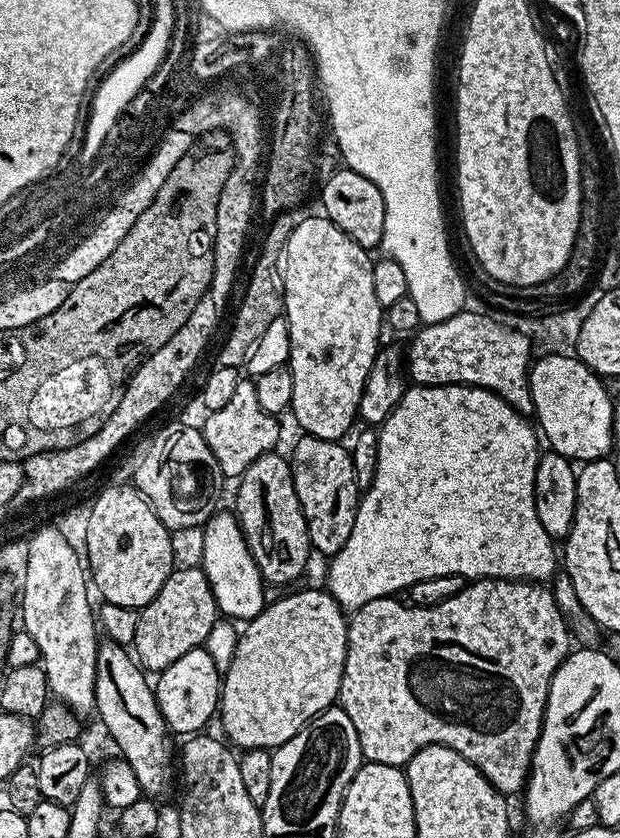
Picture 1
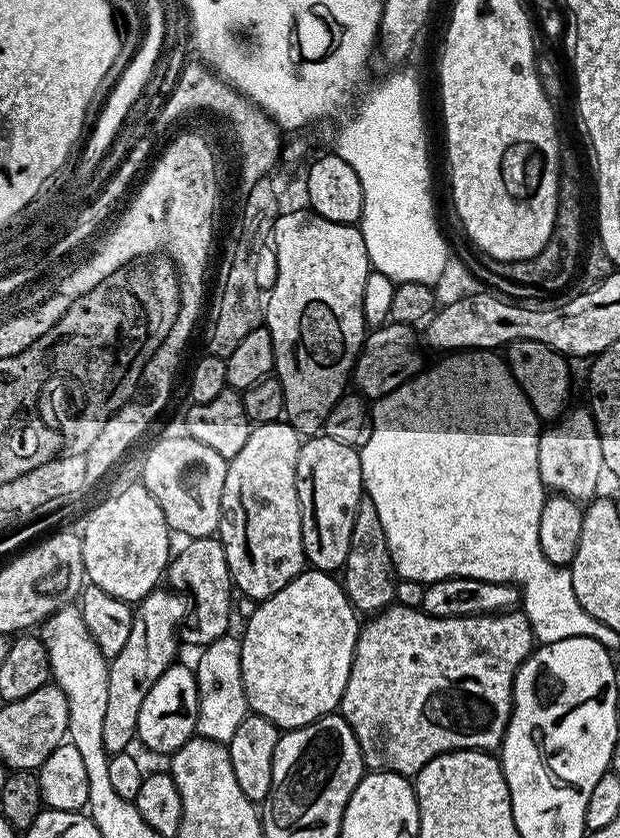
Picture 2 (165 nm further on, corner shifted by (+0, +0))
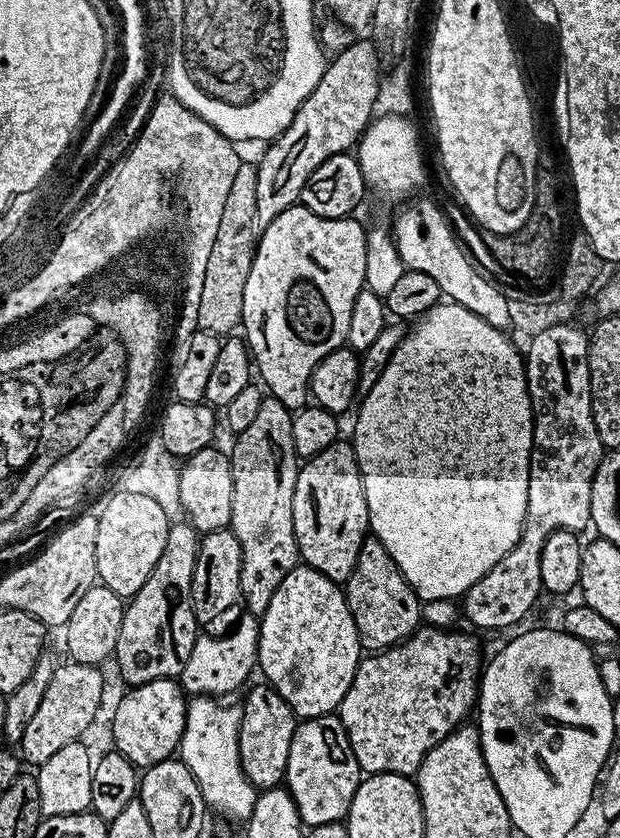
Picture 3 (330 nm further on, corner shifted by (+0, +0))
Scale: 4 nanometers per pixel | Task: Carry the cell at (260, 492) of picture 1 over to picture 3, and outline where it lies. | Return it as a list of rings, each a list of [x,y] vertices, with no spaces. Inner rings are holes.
[[[265,398],[257,416],[254,417],[254,422],[235,437],[236,445],[230,448],[234,478],[234,503],[230,506],[230,527],[238,538],[242,550],[240,600],[248,607],[245,608],[247,615],[257,618],[264,615],[266,606],[270,606],[270,598],[274,598],[274,590],[282,586],[282,578],[286,578],[290,570],[297,568],[300,560],[292,517],[294,486],[298,471],[298,457],[292,437],[292,417],[293,413],[286,406],[282,406],[282,402]]]

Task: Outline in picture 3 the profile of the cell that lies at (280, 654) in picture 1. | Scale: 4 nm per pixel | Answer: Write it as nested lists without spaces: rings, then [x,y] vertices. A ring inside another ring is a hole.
[[[298,566],[282,578],[270,606],[259,617],[256,663],[259,675],[290,706],[297,718],[312,720],[339,709],[362,659],[360,635],[348,609],[343,587],[318,570]]]

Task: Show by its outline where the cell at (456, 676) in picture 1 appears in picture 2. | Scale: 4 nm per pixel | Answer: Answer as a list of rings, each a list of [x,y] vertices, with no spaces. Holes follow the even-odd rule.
[[[389,606],[382,612],[375,613],[363,621],[360,633],[356,639],[354,662],[350,666],[350,678],[346,682],[346,690],[340,699],[339,715],[350,726],[354,738],[360,747],[360,753],[365,765],[372,770],[396,772],[399,776],[415,777],[417,772],[426,766],[426,762],[444,752],[458,752],[462,748],[475,748],[482,752],[492,752],[499,749],[504,740],[504,731],[512,713],[512,683],[522,662],[532,655],[534,637],[532,623],[528,621],[523,611],[498,612],[494,616],[463,616],[462,618],[434,618],[424,612],[412,608],[396,608]]]

